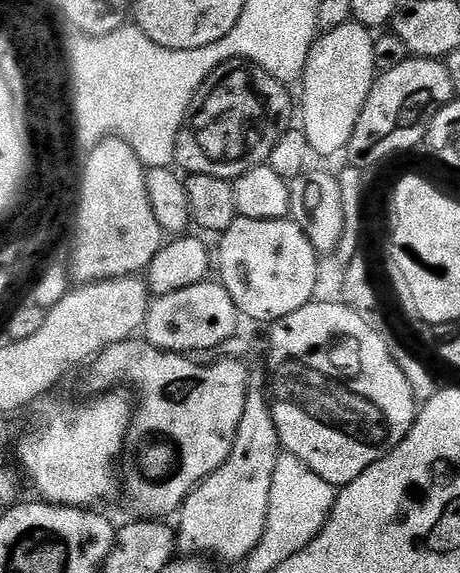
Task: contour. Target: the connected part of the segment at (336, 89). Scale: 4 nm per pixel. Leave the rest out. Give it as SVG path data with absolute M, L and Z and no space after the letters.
M354 22L324 31L311 51L311 61L303 73L303 124L301 131L309 138L316 157L335 156L344 151L353 138L357 122L371 88L377 79L373 50L376 37L372 29Z

